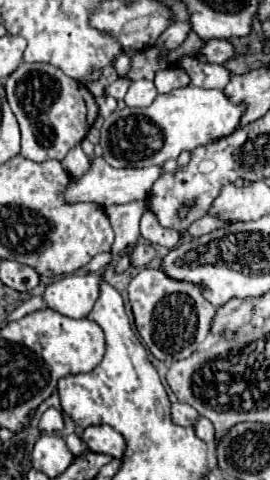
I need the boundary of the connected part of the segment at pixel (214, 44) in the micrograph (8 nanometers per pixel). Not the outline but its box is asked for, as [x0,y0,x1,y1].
[197,39,239,63]

